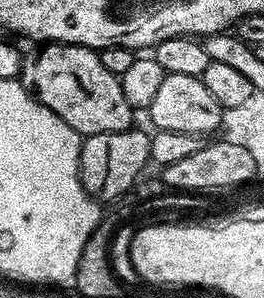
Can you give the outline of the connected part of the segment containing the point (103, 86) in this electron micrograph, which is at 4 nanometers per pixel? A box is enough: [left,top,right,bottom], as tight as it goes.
[29,42,133,136]

